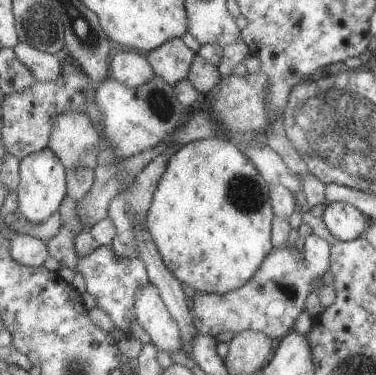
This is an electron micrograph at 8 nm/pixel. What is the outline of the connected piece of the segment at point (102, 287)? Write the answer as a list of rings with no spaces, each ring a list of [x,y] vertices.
[[[101,245],[86,257],[79,258],[76,272],[84,277],[86,291],[96,297],[97,311],[109,315],[124,336],[131,337],[128,331],[130,331],[130,319],[136,320],[135,293],[140,286],[150,282],[147,263],[140,257],[121,258],[112,246]]]

